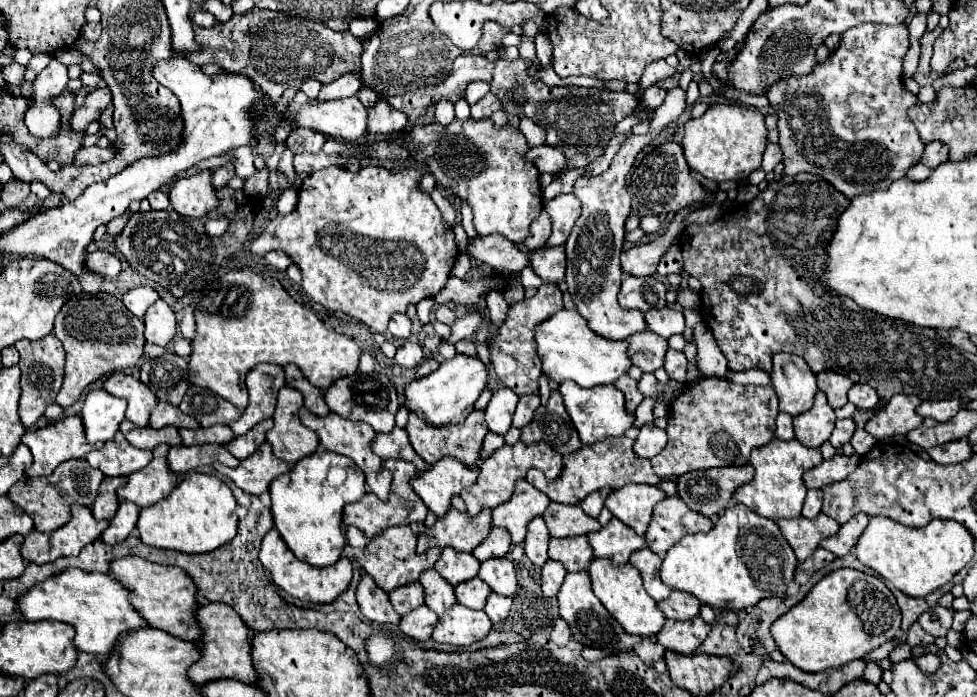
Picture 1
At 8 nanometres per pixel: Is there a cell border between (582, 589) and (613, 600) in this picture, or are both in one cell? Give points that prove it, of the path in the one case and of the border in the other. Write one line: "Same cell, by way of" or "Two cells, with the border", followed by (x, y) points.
Two cells, with the border (588, 571), (592, 581), (592, 590), (598, 597), (598, 600), (602, 602), (604, 608), (610, 612), (628, 634), (641, 637)

